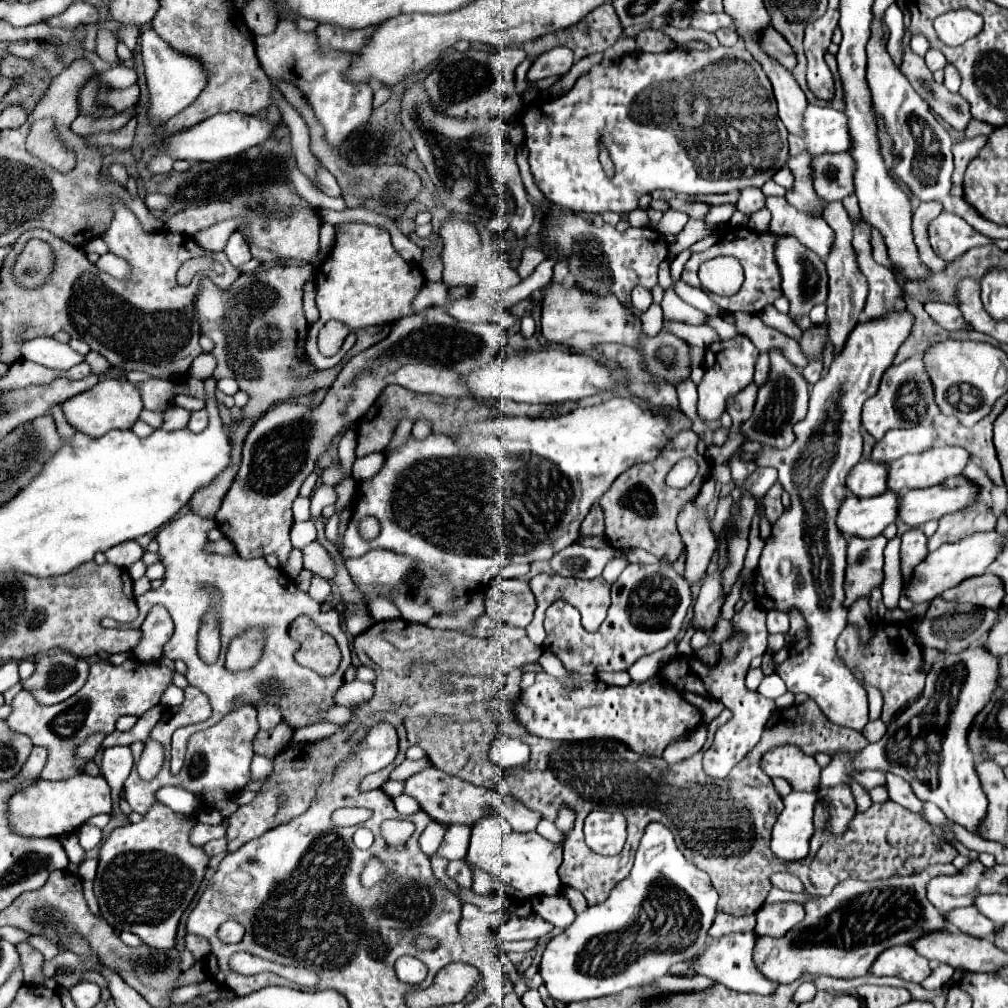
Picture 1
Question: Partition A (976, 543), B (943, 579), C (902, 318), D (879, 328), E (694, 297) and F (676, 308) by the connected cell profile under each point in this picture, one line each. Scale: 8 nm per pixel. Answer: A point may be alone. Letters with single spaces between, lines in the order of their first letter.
A B
C D
E
F

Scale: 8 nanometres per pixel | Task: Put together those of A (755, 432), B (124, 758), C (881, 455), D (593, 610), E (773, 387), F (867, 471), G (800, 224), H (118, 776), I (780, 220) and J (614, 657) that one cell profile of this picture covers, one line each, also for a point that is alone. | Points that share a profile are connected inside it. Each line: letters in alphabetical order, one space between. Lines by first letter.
A E
B H
C
D
F
G I
J

